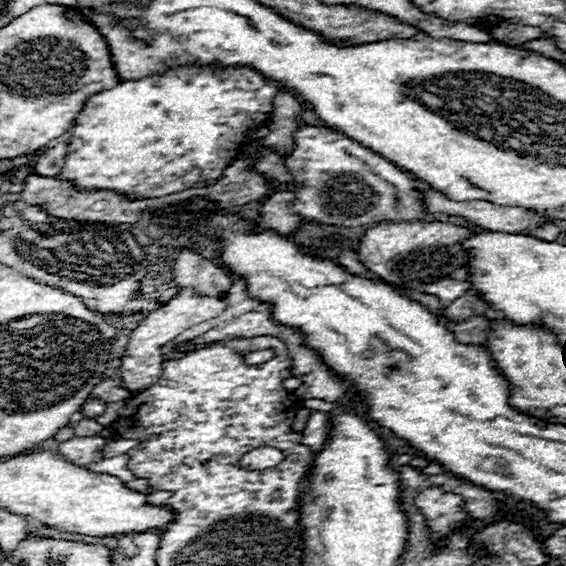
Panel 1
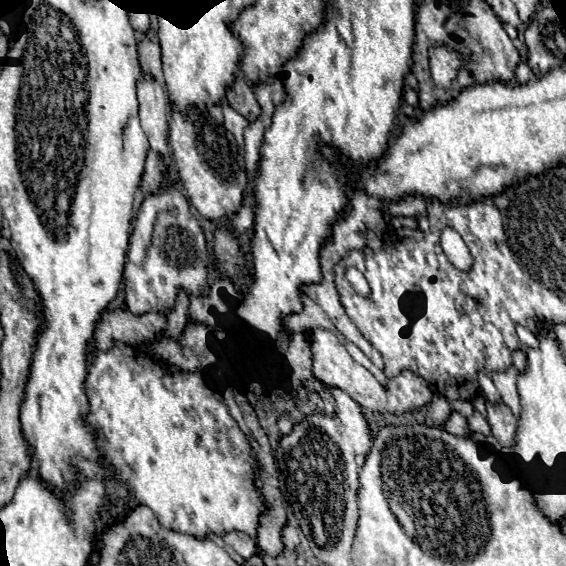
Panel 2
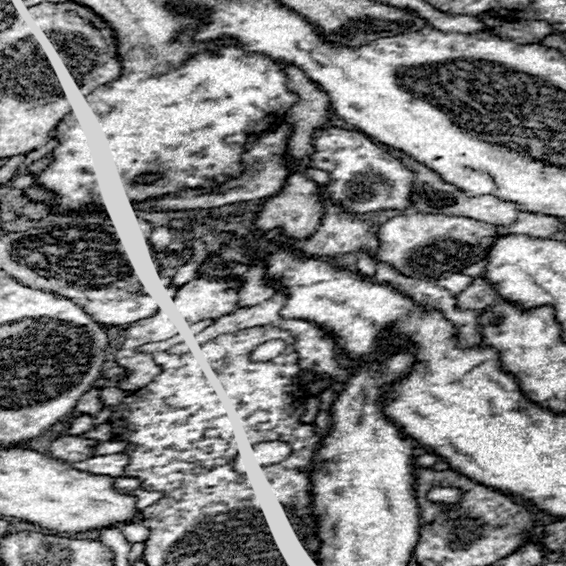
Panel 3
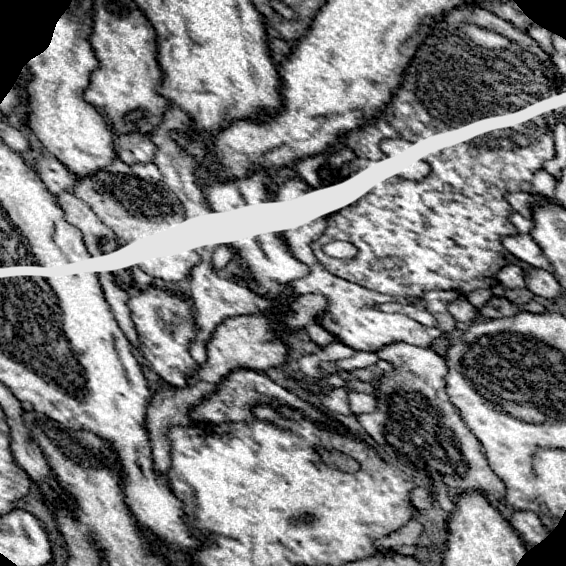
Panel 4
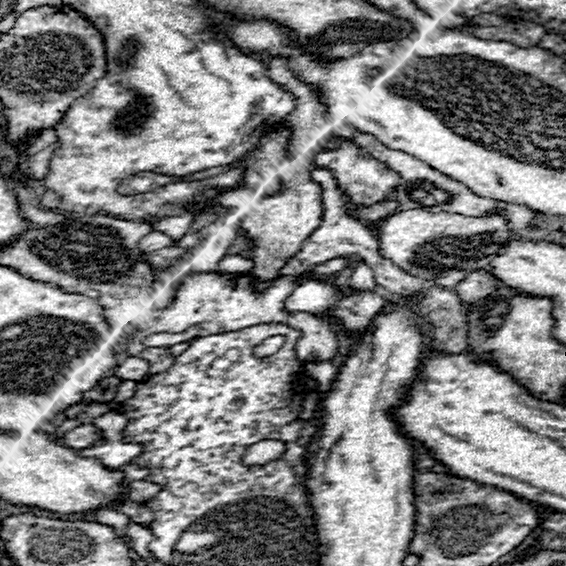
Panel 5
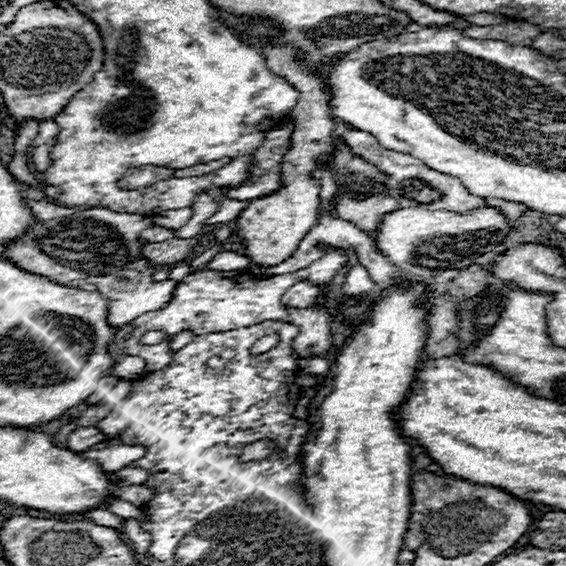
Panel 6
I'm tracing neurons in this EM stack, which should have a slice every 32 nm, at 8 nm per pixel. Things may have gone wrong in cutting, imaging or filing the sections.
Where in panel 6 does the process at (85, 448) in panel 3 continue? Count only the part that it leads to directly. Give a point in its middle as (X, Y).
(84, 439)

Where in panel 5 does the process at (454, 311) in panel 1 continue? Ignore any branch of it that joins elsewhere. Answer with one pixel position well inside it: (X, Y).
(478, 286)

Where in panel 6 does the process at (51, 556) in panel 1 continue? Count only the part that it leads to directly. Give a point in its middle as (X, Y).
(79, 564)

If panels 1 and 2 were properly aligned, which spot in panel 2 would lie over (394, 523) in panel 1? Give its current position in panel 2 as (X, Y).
(476, 102)

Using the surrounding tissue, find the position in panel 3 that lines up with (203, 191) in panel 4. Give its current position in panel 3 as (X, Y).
(398, 295)

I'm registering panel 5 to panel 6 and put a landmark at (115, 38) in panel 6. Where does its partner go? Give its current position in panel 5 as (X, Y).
(116, 43)

